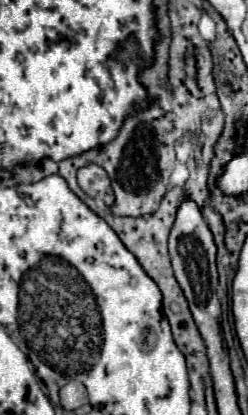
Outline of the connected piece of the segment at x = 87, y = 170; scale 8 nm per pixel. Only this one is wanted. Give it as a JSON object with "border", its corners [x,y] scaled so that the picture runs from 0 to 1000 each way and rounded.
{"border":[[[355,395],[315,410],[315,443],[363,472],[411,482],[427,496],[460,492],[460,463],[444,448],[444,429],[419,405],[387,395]]]}

